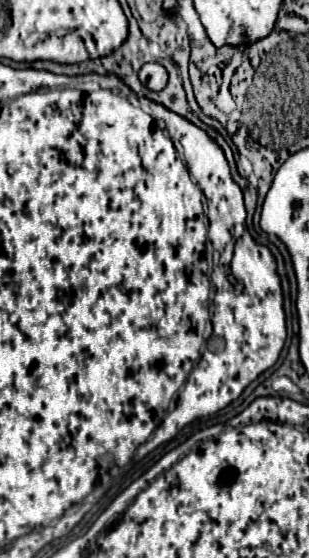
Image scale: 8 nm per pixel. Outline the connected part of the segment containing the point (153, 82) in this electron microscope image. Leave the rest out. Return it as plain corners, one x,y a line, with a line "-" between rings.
146,63
146,70
141,70
138,77
146,88
149,90
163,90
163,86
167,86
167,70
160,63

